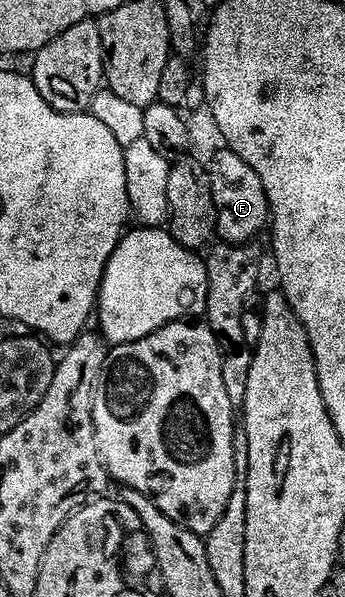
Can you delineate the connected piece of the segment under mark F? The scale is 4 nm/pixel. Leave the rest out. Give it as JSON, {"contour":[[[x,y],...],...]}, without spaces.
{"contour":[[[228,148],[216,152],[211,159],[210,176],[208,182],[211,185],[217,212],[217,234],[230,243],[249,243],[255,240],[255,236],[262,227],[267,226],[270,219],[270,208],[266,197],[265,187],[261,178],[254,169],[247,165],[237,154]]]}

